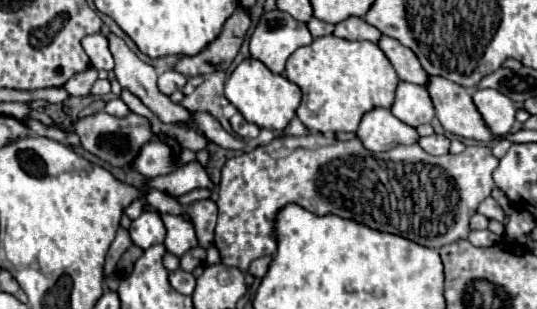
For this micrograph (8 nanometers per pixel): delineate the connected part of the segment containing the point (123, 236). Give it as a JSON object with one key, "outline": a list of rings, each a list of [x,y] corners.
{"outline":[[[119,227],[119,231],[117,231],[117,235],[115,235],[115,241],[111,243],[111,247],[109,247],[109,251],[107,251],[105,273],[111,273],[111,271],[115,269],[119,257],[131,247],[131,243],[133,243],[133,241],[131,241],[131,237],[129,237],[129,231],[123,229],[123,227]]]}

